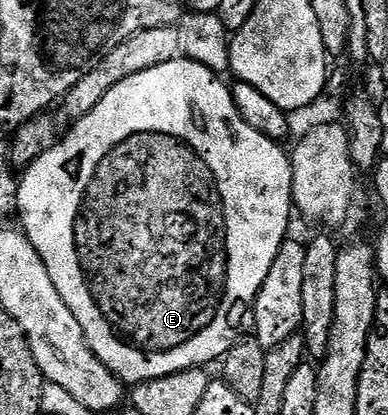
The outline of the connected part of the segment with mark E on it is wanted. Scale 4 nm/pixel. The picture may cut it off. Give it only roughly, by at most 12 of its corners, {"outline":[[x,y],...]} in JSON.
{"outline":[[182,57],[19,179],[21,230],[134,385],[222,360],[291,160]]}

